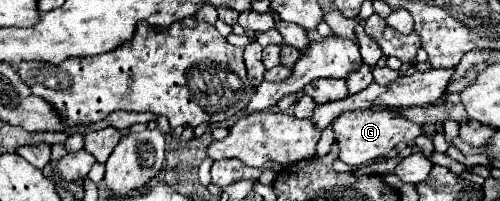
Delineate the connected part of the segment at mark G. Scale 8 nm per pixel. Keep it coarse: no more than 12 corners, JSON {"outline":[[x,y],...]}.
{"outline":[[395,110],[343,112],[339,158],[361,166],[411,144],[419,124]]}

